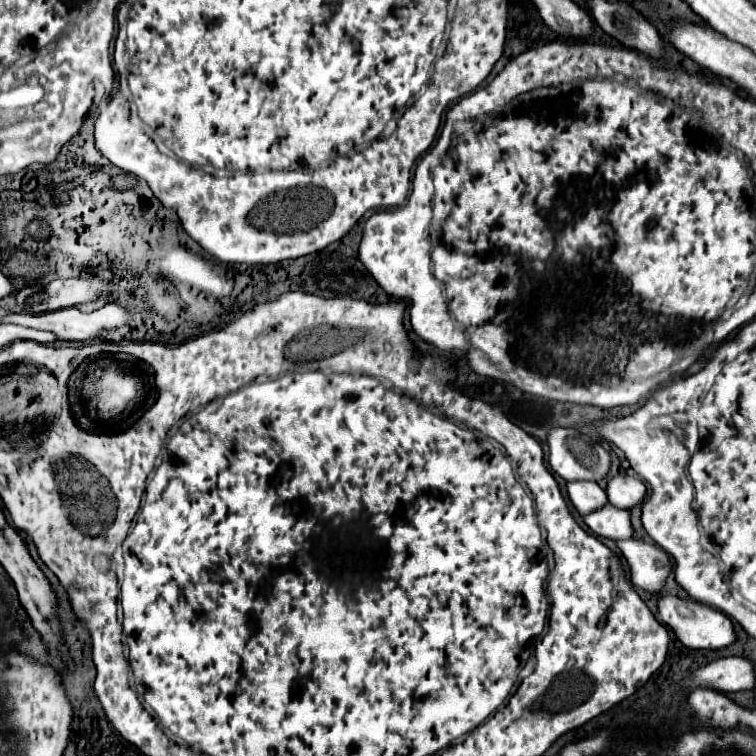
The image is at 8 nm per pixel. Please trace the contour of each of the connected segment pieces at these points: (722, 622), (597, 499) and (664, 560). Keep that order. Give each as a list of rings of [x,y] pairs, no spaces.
[[[662,596],[658,600],[658,618],[668,624],[676,638],[686,646],[686,648],[708,648],[708,650],[718,650],[718,648],[726,648],[730,646],[734,640],[736,640],[736,634],[734,634],[734,626],[732,626],[732,620],[710,608],[710,606],[704,606],[700,602],[694,602],[694,600],[682,600],[682,598],[676,598],[676,596]]]
[[[568,482],[566,490],[570,502],[582,516],[600,510],[608,502],[606,490],[600,488],[596,482]]]
[[[622,540],[618,542],[618,548],[632,570],[632,584],[650,594],[660,594],[672,572],[668,554],[660,546],[642,540]]]

